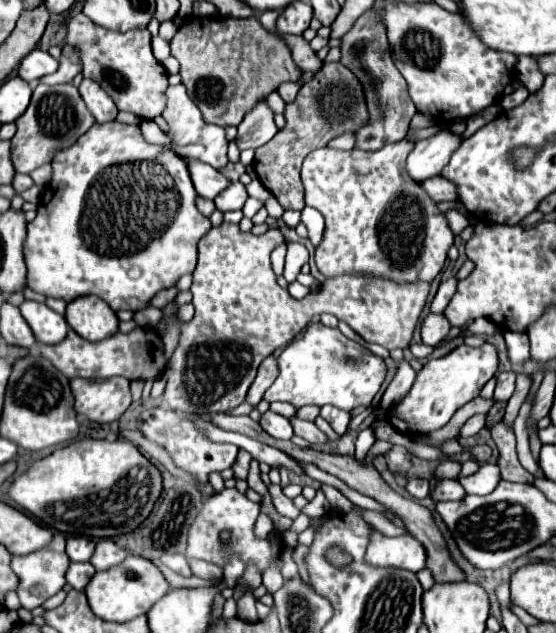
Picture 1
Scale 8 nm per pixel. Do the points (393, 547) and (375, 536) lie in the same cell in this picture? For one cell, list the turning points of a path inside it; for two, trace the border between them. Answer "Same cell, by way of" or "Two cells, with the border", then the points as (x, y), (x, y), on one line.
Same cell, by way of (382, 547)

